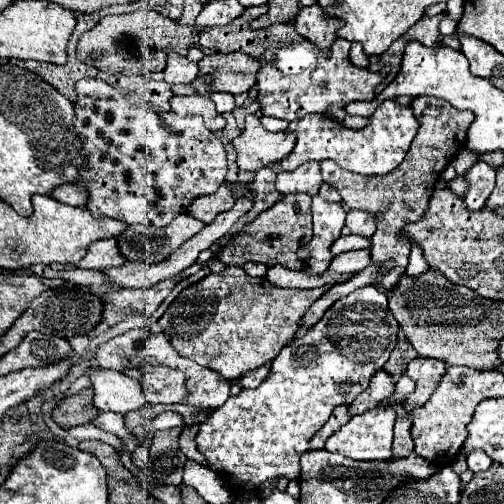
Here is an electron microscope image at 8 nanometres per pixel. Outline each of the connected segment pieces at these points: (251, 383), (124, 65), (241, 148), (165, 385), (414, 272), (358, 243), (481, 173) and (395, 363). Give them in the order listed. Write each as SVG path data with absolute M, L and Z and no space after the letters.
M257 367L253 371L247 371L245 375L239 377L239 385L241 387L257 387L269 373L269 367Z
M139 9L127 15L103 17L101 23L79 37L77 57L103 73L153 73L165 69L169 53L185 57L193 45L193 27L181 25L179 21L169 19L153 9Z
M247 115L247 125L241 137L233 141L237 149L237 165L243 171L259 171L287 157L295 147L297 137L287 131L271 133L261 125L257 115Z
M143 363L141 373L143 377L139 379L139 383L143 385L143 393L149 403L163 403L163 405L183 403L185 397L189 395L185 387L187 375L181 373L179 369L173 369L163 363L159 365Z
M413 245L413 247L411 247L409 265L407 265L407 269L405 269L405 275L409 275L409 277L419 277L419 275L423 275L427 269L429 269L429 267L425 265L425 259L423 259L423 255L421 255L421 249L417 249L417 245Z
M345 235L345 237L339 237L331 251L333 255L339 255L343 251L357 251L357 249L369 249L371 247L371 241L367 237L361 237L361 235Z
M479 161L465 173L465 177L469 181L469 191L463 197L465 203L469 205L469 209L483 209L487 197L491 195L493 187L495 187L495 169L491 165Z
M399 331L397 347L395 347L395 351L391 353L389 361L385 363L385 371L389 371L393 377L397 377L397 375L405 373L405 369L407 369L409 361L417 357L417 355L413 355L413 353L415 353L413 345L409 345L409 339L405 337L405 333L403 333L403 331Z

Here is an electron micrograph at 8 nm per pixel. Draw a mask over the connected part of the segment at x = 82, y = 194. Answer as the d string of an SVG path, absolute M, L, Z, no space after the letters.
M61 185L57 189L53 189L53 197L57 201L63 201L67 205L73 205L73 207L85 207L87 205L87 199L89 199L89 193L83 185Z

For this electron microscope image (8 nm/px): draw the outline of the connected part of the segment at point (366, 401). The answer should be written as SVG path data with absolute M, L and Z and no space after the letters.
M381 369L377 375L373 375L369 387L357 397L357 401L353 401L349 405L349 413L353 413L353 415L365 413L365 411L373 409L375 405L379 405L381 401L389 399L393 395L393 391L395 391L393 377Z

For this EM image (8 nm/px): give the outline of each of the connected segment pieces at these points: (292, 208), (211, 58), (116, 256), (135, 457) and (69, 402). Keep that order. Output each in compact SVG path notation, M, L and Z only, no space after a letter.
M283 195L271 209L257 215L253 223L245 225L243 233L217 253L217 259L223 261L225 265L237 265L237 267L241 267L247 261L255 261L267 267L283 265L287 269L301 271L303 263L297 259L297 251L311 237L313 237L311 197L309 195Z
M211 53L199 61L199 77L193 87L201 95L211 95L215 91L225 93L245 93L257 81L257 71L261 63L249 55L241 53Z
M101 239L101 241L93 241L87 255L79 261L77 267L81 269L107 269L107 267L115 267L115 265L123 265L125 257L121 255L119 247L117 247L117 239Z
M139 445L139 447L133 451L131 461L133 461L137 467L145 469L145 467L147 467L147 461L149 461L149 447L147 447L147 445Z
M83 389L75 395L65 397L51 413L53 421L63 429L91 423L97 415L99 415L99 411L93 405L93 389Z

